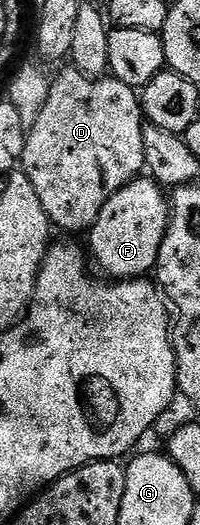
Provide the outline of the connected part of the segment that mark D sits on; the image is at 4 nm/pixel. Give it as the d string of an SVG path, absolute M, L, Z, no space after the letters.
M67 67L48 87L48 98L38 119L27 130L24 139L22 171L34 183L34 192L46 211L49 222L68 233L91 230L102 207L124 185L145 172L142 131L146 124L137 90L111 75L99 79L87 77L75 67Z

